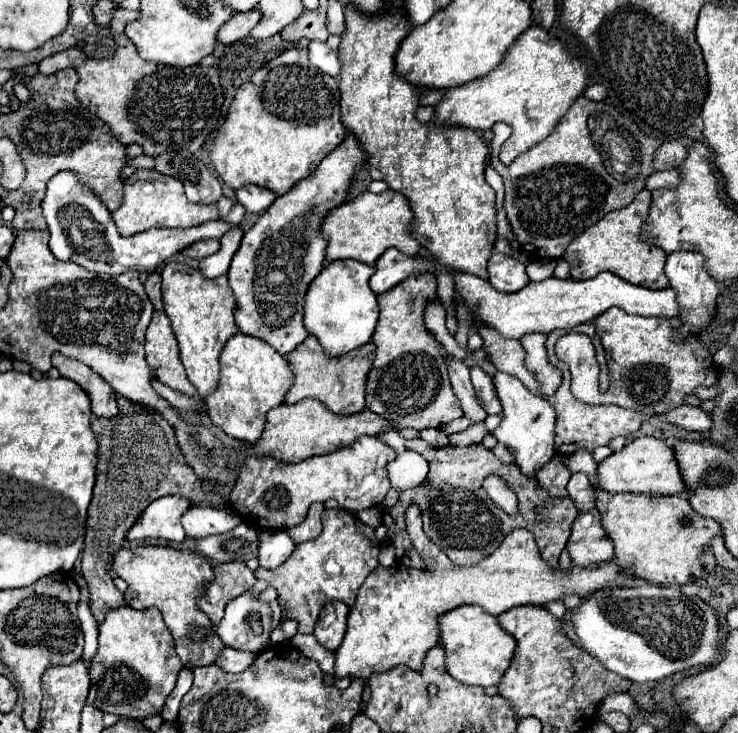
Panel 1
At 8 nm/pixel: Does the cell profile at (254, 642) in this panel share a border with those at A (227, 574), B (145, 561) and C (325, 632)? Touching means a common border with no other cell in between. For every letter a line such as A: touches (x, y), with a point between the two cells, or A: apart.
A: touches (227, 605)
B: touches (219, 638)
C: apart

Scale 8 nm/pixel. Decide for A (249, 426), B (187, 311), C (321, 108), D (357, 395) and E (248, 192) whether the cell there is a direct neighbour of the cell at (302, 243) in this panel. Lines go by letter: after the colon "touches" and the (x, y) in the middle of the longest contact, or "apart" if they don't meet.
A: touches (263, 342)
B: touches (235, 302)
C: touches (316, 168)
D: touches (297, 345)
E: touches (269, 205)

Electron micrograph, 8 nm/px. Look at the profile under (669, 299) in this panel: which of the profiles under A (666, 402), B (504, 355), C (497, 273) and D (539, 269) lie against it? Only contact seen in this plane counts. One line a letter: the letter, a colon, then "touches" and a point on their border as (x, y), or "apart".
A: touches (628, 312)
B: touches (495, 330)
C: touches (506, 292)
D: touches (542, 280)

